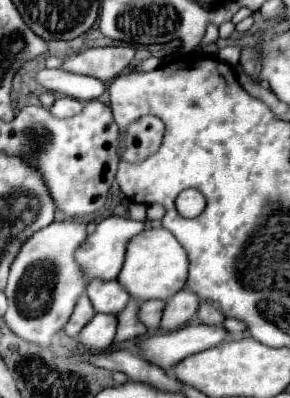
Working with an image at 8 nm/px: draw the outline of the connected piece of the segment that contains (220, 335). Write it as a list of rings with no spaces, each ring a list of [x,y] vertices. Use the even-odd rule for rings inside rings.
[[[184,325],[176,331],[166,331],[152,335],[136,345],[138,355],[142,355],[146,361],[162,367],[166,373],[172,371],[176,363],[182,359],[206,351],[210,347],[216,347],[228,339],[228,333],[222,327],[210,327],[210,325]]]

